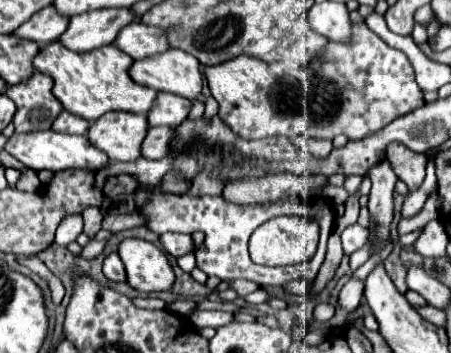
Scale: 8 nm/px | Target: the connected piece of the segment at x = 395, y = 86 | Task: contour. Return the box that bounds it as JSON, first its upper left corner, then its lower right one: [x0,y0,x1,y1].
[204,24,424,140]

